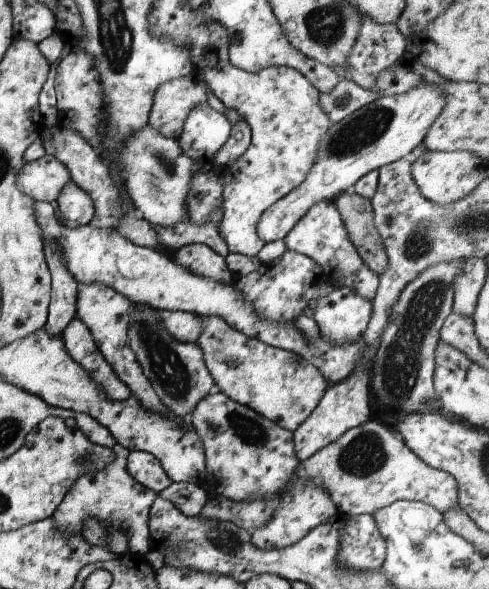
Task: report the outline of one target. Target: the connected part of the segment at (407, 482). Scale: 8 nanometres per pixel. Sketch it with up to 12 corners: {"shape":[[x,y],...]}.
{"shape":[[369,420],[300,461],[292,484],[344,516],[399,500],[443,512],[457,480]]}

